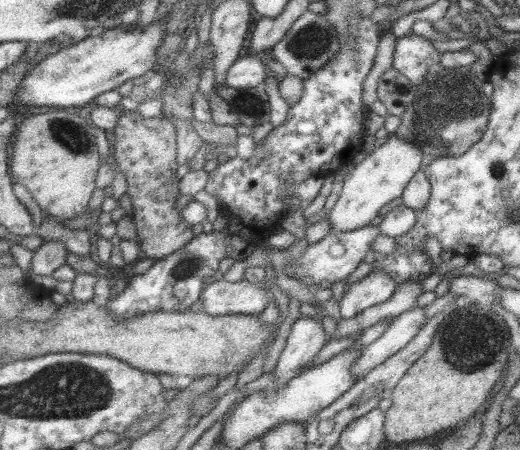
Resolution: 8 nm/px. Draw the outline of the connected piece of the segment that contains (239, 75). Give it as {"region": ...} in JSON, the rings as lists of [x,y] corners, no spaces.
{"region":[[[258,55],[239,57],[225,75],[224,83],[233,89],[250,89],[262,85],[267,71]]]}

